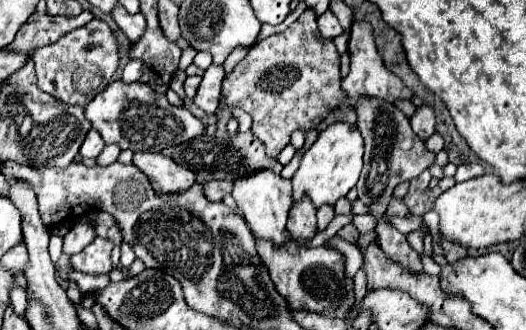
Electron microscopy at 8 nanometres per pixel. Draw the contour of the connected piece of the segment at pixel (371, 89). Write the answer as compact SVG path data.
M356 24L352 26L350 32L350 42L348 42L348 52L350 52L350 74L342 80L342 90L348 92L348 106L356 108L360 98L382 98L386 102L396 102L396 100L410 100L414 96L414 92L402 84L402 80L392 74L382 58L378 56L376 44L374 44L374 36L372 36L372 28L368 24Z

